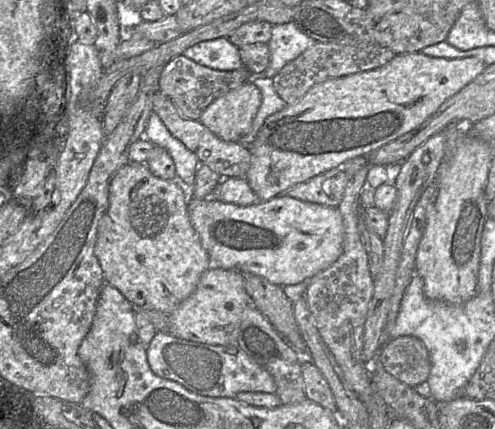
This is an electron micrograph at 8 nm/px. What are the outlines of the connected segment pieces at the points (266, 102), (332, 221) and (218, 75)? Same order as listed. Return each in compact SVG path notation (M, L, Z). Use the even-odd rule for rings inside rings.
M256 78L251 82L261 91L262 101L253 119L250 131L240 140L245 146L249 146L253 142L267 117L287 106L287 103L276 92L273 78Z
M188 195L191 223L199 235L203 248L211 258L211 267L253 273L279 286L297 284L331 266L341 255L344 228L337 207L306 202L289 195L240 206L215 199L193 199Z
M183 53L163 66L159 91L170 99L181 114L188 119L199 120L205 108L215 99L250 81L250 72L244 67L223 71L200 65Z

